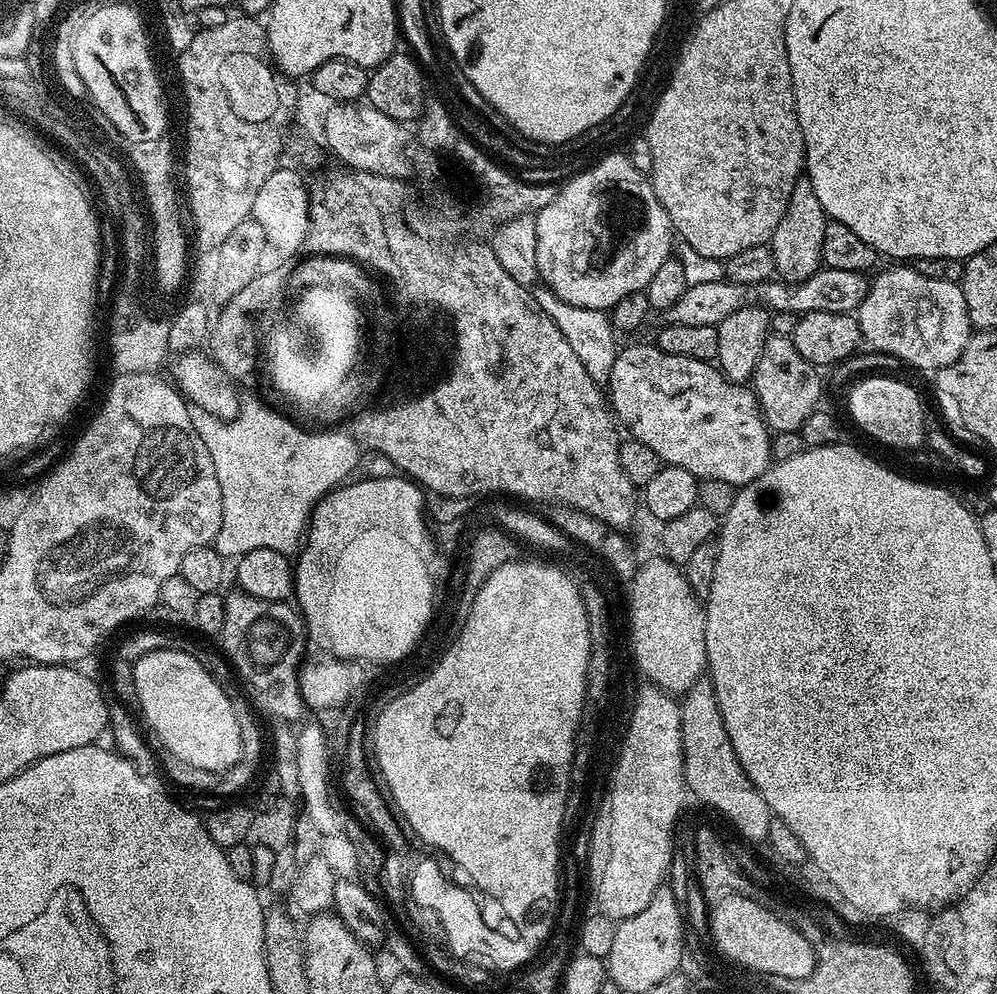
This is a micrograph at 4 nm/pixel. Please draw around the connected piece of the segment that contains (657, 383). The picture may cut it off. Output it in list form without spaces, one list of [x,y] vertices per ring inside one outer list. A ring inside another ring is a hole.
[[[652,342],[632,344],[629,348],[621,347],[617,351],[616,361],[606,381],[606,396],[610,401],[615,419],[622,425],[623,431],[624,428],[628,431],[625,433],[631,439],[650,446],[650,450],[654,450],[654,454],[658,454],[658,458],[665,465],[682,466],[682,470],[690,470],[690,474],[694,474],[700,480],[721,480],[733,486],[743,486],[754,482],[754,478],[758,478],[773,463],[772,436],[768,425],[764,422],[764,417],[760,414],[760,404],[756,401],[755,392],[752,391],[751,387],[727,380],[715,363],[707,360],[695,360],[694,358],[682,358],[678,354],[666,354]]]

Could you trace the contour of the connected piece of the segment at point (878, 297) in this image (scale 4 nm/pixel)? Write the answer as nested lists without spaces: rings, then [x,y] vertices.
[[[912,266],[892,267],[896,268],[888,268],[885,272],[877,271],[877,276],[871,277],[868,292],[854,313],[860,324],[861,337],[867,343],[869,340],[878,351],[885,352],[888,356],[897,356],[912,368],[925,368],[929,374],[950,366],[962,354],[962,350],[966,350],[966,342],[974,334],[966,310],[964,291],[960,289],[959,283],[928,278],[916,272]]]

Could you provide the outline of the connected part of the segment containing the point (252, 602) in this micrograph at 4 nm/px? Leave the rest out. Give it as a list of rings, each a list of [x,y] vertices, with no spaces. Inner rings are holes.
[[[233,590],[224,596],[225,617],[218,643],[235,675],[248,687],[252,700],[268,716],[286,720],[290,712],[305,711],[299,690],[301,661],[306,656],[305,624],[291,603],[259,600]]]

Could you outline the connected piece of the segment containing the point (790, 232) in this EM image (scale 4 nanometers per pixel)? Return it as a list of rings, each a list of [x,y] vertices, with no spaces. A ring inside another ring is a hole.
[[[801,178],[794,186],[794,194],[790,194],[790,202],[786,206],[786,214],[782,214],[782,222],[778,222],[778,230],[774,230],[770,247],[775,275],[785,282],[795,282],[810,278],[820,267],[822,261],[822,234],[826,234],[829,217],[824,214],[822,202],[818,202],[818,194],[814,194],[814,186],[806,178]]]

